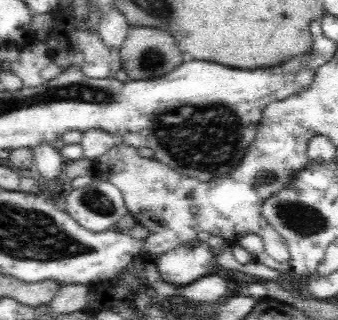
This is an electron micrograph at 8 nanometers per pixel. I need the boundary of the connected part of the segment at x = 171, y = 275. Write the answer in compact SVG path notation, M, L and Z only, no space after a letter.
M195 239L193 243L177 246L177 249L161 254L161 256L153 260L153 264L155 264L156 270L165 283L177 287L185 286L201 278L203 274L214 272L213 266L215 266L216 263L214 255L215 251L213 251L209 245L202 242L202 240Z

